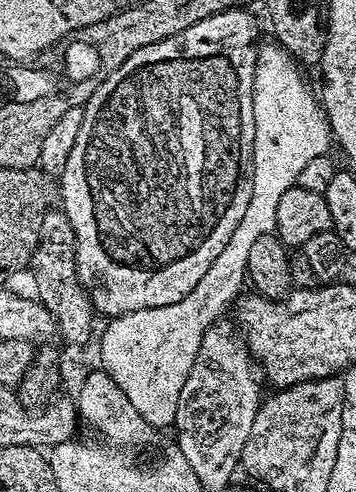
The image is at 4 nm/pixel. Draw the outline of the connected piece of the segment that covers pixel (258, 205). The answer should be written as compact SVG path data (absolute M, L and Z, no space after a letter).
M276 42L258 46L253 86L255 141L251 201L247 201L243 221L235 225L235 233L231 233L227 245L223 245L223 253L211 261L211 269L203 273L199 285L195 285L183 301L175 301L175 305L159 305L155 309L139 309L110 318L105 332L100 332L100 366L109 372L115 385L123 389L139 417L154 429L174 426L179 395L195 365L204 334L242 294L241 286L247 283L247 257L251 257L255 241L276 232L275 209L279 209L279 197L295 186L299 172L311 160L330 150L329 120L318 96L309 92L297 70L298 64Z

